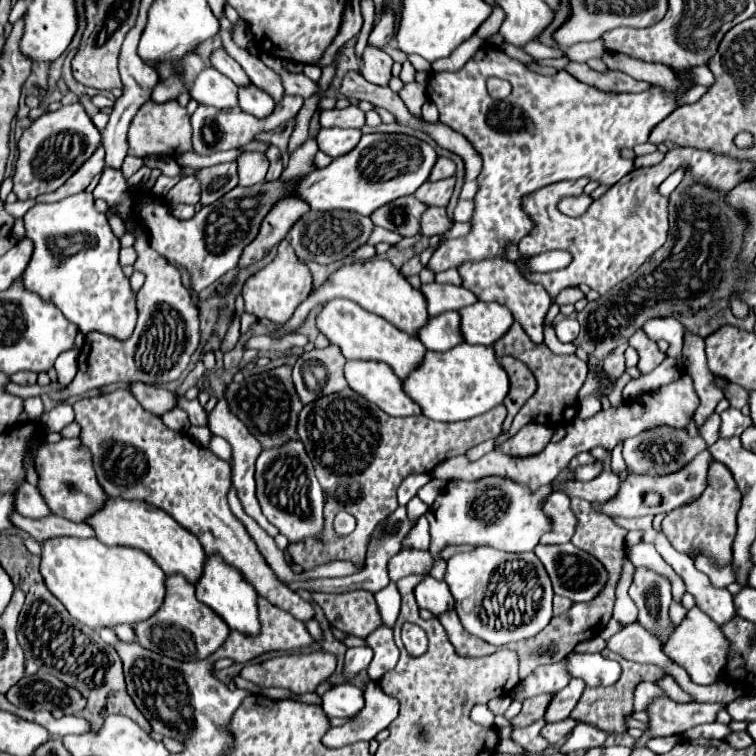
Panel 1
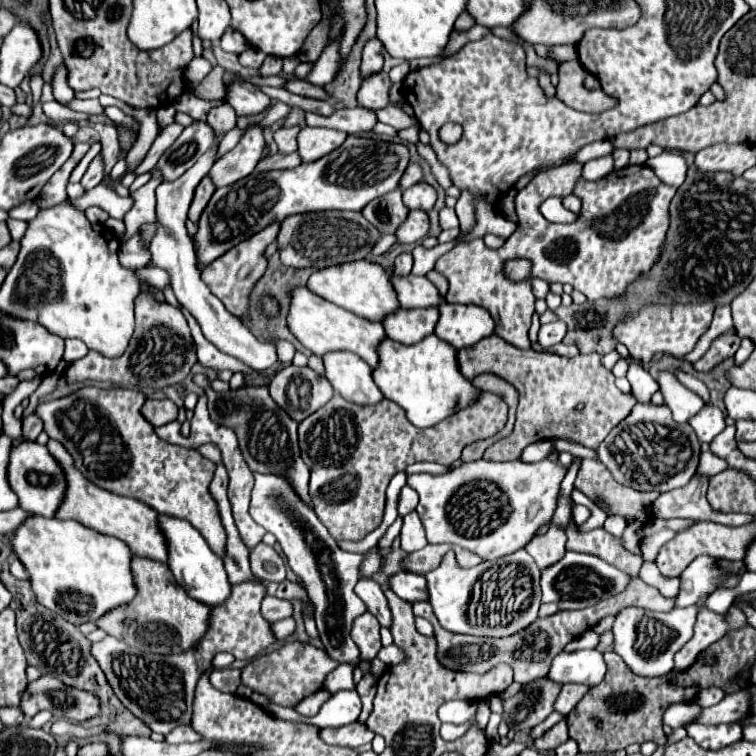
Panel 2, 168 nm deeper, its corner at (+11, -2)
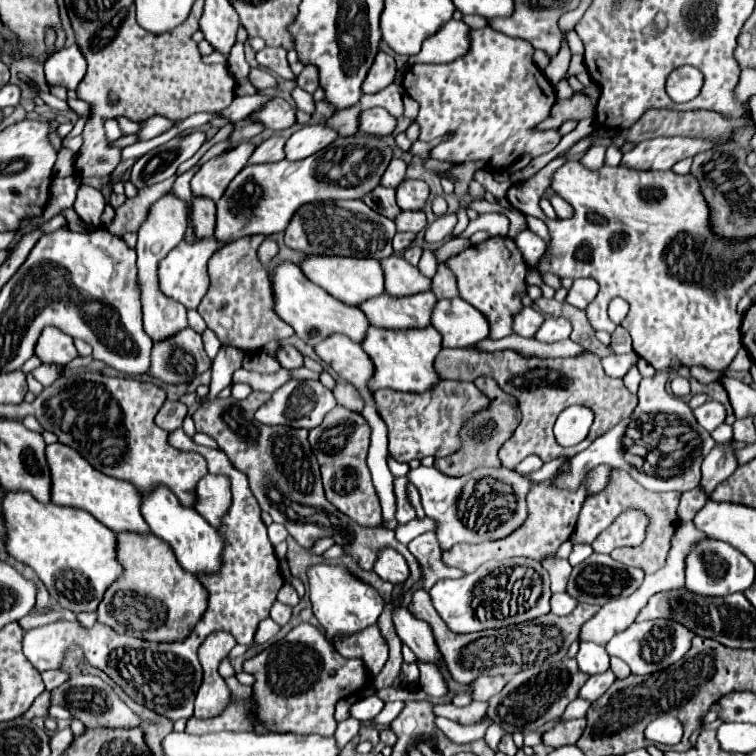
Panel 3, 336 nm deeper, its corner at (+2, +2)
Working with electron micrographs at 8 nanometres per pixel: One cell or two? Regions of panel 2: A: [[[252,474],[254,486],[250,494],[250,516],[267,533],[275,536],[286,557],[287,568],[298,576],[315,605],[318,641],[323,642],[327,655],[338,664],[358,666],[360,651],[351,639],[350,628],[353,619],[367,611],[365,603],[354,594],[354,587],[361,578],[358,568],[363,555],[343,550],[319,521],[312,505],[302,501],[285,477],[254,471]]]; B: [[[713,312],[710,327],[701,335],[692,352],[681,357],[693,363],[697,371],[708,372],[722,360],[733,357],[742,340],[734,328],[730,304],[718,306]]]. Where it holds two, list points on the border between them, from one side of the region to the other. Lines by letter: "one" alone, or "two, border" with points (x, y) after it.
A: one
B: two, border (733, 327), (718, 335), (704, 353), (693, 363)

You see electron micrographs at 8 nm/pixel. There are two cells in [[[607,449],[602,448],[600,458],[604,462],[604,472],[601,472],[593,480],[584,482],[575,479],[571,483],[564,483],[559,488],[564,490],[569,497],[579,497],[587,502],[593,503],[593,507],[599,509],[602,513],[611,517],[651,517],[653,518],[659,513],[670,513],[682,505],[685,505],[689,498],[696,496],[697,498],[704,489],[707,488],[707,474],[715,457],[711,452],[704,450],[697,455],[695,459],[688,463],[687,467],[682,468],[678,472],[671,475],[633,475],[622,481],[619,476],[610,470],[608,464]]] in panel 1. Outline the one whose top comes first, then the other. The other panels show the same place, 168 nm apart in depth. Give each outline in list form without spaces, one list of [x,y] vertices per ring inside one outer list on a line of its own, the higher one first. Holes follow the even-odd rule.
[[[603,447],[600,452],[600,458],[604,462],[604,472],[587,482],[575,479],[571,483],[564,483],[559,487],[560,490],[564,490],[569,497],[579,497],[590,503],[606,504],[616,498],[618,491],[620,491],[621,480],[610,470],[611,464],[608,464],[610,454],[606,450]]]
[[[704,450],[695,459],[688,463],[687,467],[671,475],[633,475],[621,482],[620,491],[616,498],[606,504],[593,503],[593,507],[611,517],[651,517],[659,513],[670,513],[682,505],[685,505],[689,498],[697,498],[707,488],[707,474],[715,457],[711,452]]]

